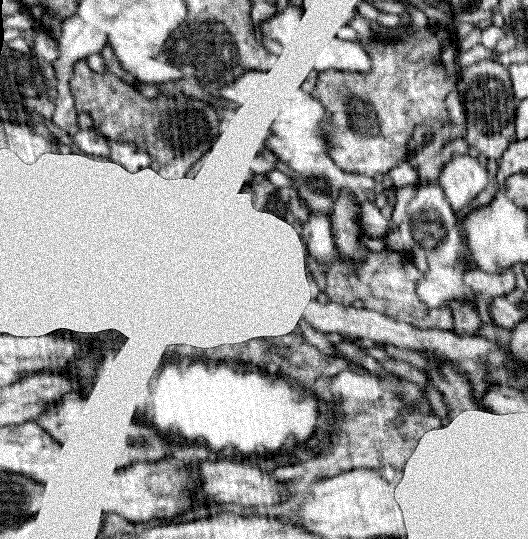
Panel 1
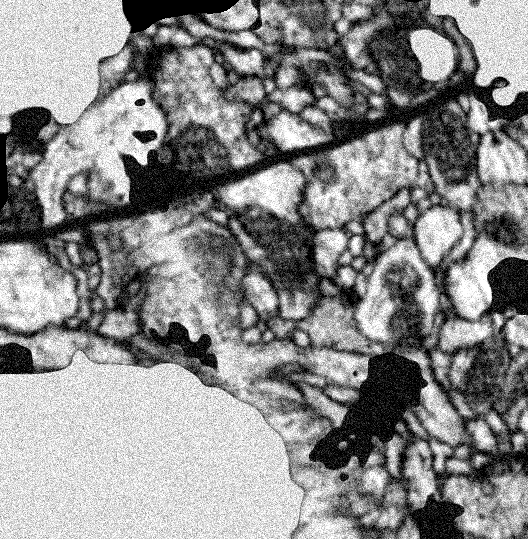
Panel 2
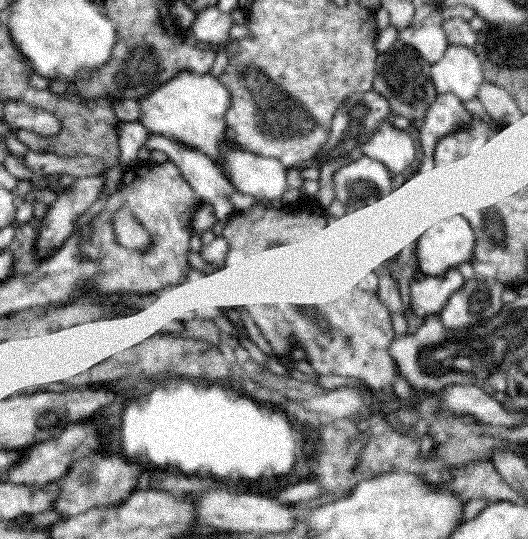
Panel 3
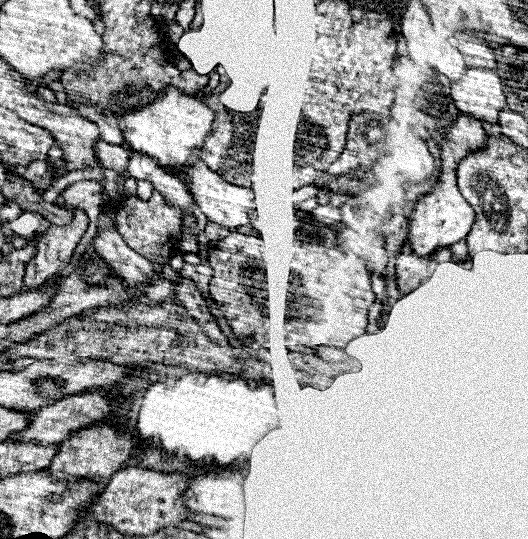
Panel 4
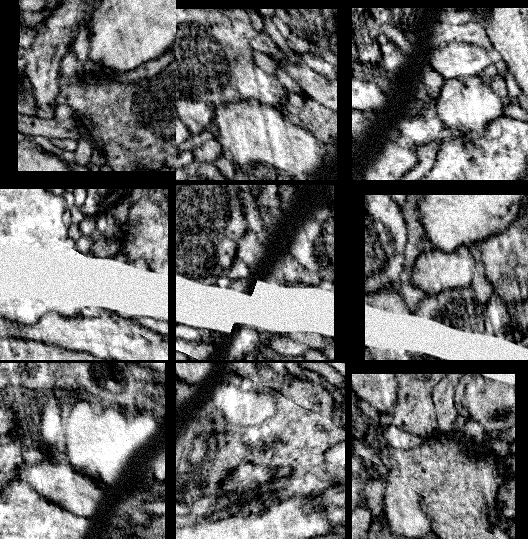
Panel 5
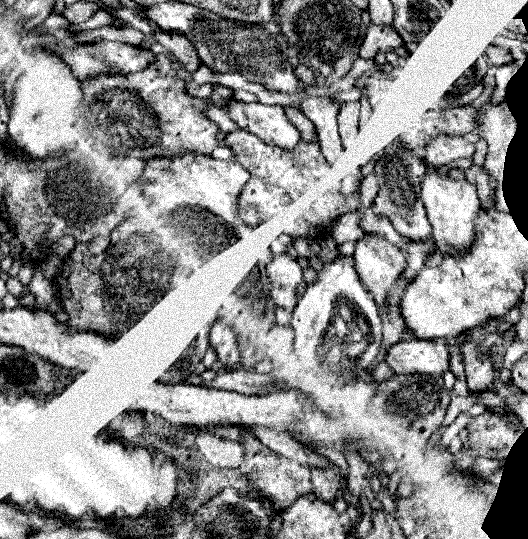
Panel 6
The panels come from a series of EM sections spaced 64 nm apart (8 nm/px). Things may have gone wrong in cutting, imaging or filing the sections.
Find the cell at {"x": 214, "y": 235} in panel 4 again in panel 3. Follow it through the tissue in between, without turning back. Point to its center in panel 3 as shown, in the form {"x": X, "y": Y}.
{"x": 241, "y": 202}

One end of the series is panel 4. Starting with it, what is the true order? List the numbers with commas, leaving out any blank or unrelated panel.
4, 3, 1, 2, 5, 6

